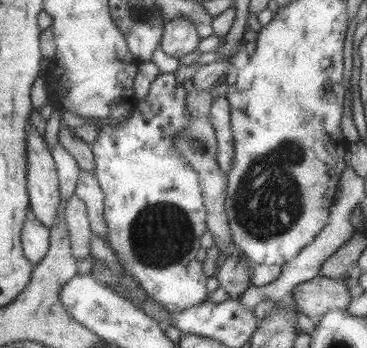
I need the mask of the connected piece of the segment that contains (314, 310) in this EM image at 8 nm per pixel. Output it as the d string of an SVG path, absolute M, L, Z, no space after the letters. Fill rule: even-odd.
M321 275L297 284L289 294L297 311L309 317L319 318L329 310L347 309L351 300L351 293L341 279Z

